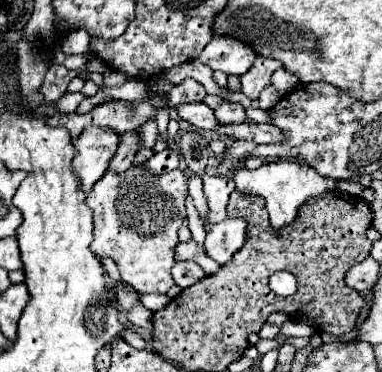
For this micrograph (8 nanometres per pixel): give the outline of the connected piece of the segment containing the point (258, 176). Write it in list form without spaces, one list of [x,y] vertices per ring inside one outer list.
[[[271,161],[271,163],[261,165],[255,171],[249,171],[247,167],[239,167],[239,169],[235,169],[233,179],[235,179],[239,191],[265,197],[271,225],[275,229],[293,223],[293,219],[297,217],[299,205],[305,203],[309,197],[317,197],[321,193],[335,191],[335,187],[337,187],[335,179],[321,177],[313,167],[307,163],[297,163],[297,161]]]

